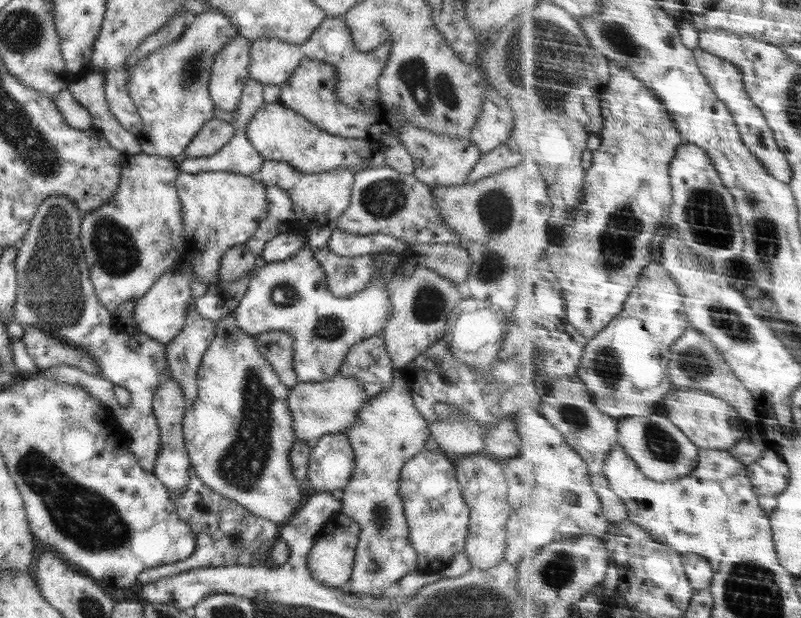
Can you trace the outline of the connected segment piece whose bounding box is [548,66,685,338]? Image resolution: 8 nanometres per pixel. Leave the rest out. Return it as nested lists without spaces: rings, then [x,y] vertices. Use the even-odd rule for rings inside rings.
[[[619,66],[619,69],[613,72],[613,78],[608,95],[603,100],[606,109],[604,113],[606,117],[606,126],[604,126],[604,130],[600,133],[602,134],[604,142],[602,142],[602,146],[597,151],[594,151],[595,164],[593,168],[587,170],[586,197],[584,204],[580,204],[580,206],[576,208],[572,224],[566,224],[566,228],[564,228],[565,231],[560,234],[560,237],[564,236],[564,240],[566,240],[564,246],[560,246],[560,248],[554,248],[554,246],[552,246],[552,248],[550,248],[550,256],[548,256],[548,258],[550,258],[549,261],[552,262],[552,268],[554,268],[554,272],[556,272],[556,276],[560,278],[560,282],[562,282],[562,286],[564,286],[564,294],[566,294],[566,300],[568,300],[567,310],[568,314],[570,314],[570,322],[572,322],[584,336],[588,336],[588,338],[598,336],[598,334],[604,331],[604,328],[624,310],[624,304],[626,304],[628,296],[632,294],[632,290],[636,288],[640,274],[644,272],[646,266],[652,264],[652,255],[655,254],[654,239],[656,239],[656,233],[662,230],[662,225],[664,225],[664,223],[672,222],[673,219],[672,205],[674,205],[675,193],[672,184],[671,165],[677,156],[679,147],[685,143],[674,115],[668,110],[668,106],[664,104],[662,98],[651,88],[648,88],[644,80],[640,80],[632,70],[622,68],[622,66]]]

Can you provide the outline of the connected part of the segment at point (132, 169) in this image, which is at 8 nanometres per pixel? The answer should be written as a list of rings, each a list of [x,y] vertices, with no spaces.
[[[142,152],[127,155],[126,161],[120,170],[120,186],[118,192],[100,208],[90,210],[81,216],[80,243],[84,247],[84,257],[90,269],[90,281],[94,285],[96,297],[108,311],[114,324],[120,330],[138,334],[134,306],[136,302],[152,288],[155,280],[163,272],[170,269],[177,270],[182,264],[184,252],[184,217],[182,217],[182,203],[176,190],[178,174],[176,161],[156,155],[147,155]]]

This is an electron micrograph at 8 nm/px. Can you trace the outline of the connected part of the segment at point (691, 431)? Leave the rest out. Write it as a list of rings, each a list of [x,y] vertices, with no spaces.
[[[674,390],[667,395],[661,410],[702,449],[730,450],[738,445],[751,424],[732,404],[714,394],[703,391]]]

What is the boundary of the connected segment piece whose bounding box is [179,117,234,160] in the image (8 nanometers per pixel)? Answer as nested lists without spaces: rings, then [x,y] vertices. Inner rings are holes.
[[[212,117],[199,128],[198,134],[188,144],[179,160],[208,157],[229,144],[234,126],[229,122]]]

